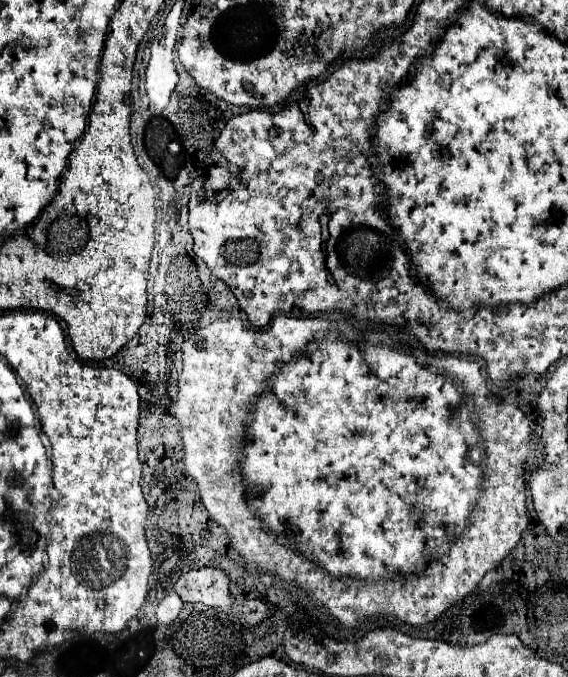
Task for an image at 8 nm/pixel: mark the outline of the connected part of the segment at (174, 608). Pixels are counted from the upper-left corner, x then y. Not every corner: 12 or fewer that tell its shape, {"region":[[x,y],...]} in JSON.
{"region":[[175,591],[161,599],[157,607],[163,625],[177,619],[183,601]]}

